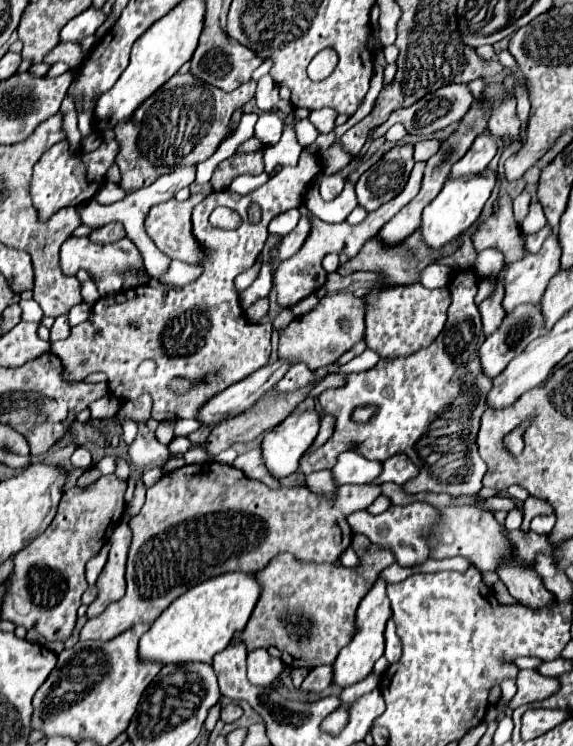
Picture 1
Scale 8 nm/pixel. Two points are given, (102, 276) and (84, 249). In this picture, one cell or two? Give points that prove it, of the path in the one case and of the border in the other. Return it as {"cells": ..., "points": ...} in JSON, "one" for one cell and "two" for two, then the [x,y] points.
{"cells":"one","points":[[92,263]]}

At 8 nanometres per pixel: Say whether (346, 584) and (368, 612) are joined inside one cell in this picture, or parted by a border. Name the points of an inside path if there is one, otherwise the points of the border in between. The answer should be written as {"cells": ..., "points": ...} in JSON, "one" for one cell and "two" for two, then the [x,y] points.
{"cells":"two","points":[[346,645],[350,643],[356,631],[356,612],[359,603],[361,603],[363,597],[370,591],[370,588],[374,586],[374,582],[377,580]]}

